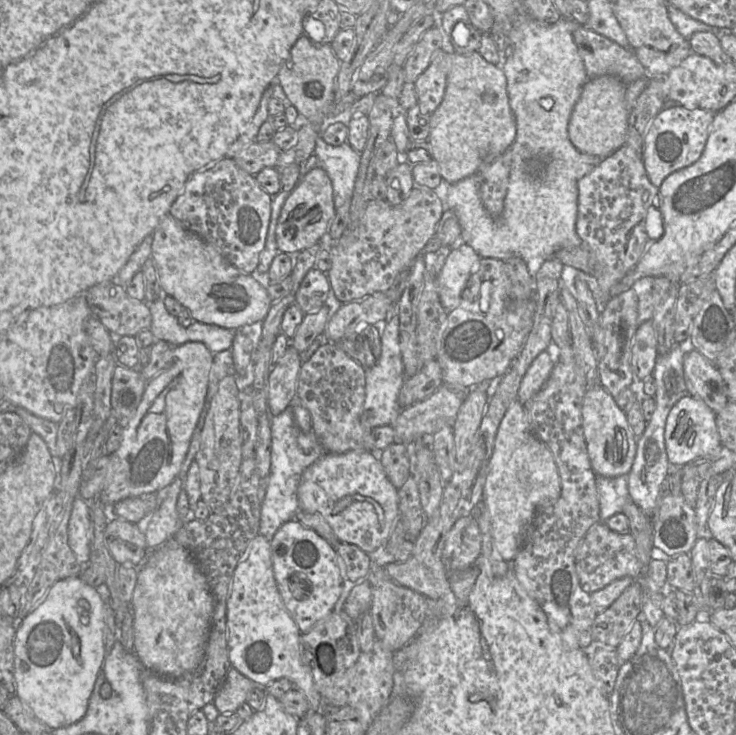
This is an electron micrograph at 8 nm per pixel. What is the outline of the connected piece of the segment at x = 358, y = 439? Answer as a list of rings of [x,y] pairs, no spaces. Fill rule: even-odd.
[[[323,342],[311,358],[301,365],[296,398],[309,411],[312,433],[326,452],[343,453],[350,450],[370,450],[370,431],[361,423],[365,398],[365,369],[332,342]]]

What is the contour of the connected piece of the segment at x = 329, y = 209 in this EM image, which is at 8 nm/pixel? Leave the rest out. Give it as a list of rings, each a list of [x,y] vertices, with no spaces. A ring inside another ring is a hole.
[[[317,166],[303,176],[282,207],[276,227],[276,242],[279,251],[295,255],[325,241],[327,230],[335,213],[331,180],[326,171]]]

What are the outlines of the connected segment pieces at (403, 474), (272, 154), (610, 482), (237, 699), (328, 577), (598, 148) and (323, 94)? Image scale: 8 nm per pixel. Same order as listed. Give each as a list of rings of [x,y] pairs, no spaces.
[[[392,443],[382,451],[371,451],[380,460],[389,481],[400,488],[411,474],[410,448],[403,443]]]
[[[255,141],[240,151],[233,160],[240,169],[255,176],[263,168],[275,167],[280,152],[272,141]]]
[[[596,476],[596,488],[601,522],[605,523],[611,516],[623,513],[624,505],[629,499],[627,476]]]
[[[231,667],[222,687],[216,693],[213,703],[221,714],[236,713],[237,708],[246,702],[247,694],[254,685],[259,684]]]
[[[297,519],[282,524],[270,540],[273,574],[284,606],[301,633],[335,610],[342,592],[342,577],[334,547]]]
[[[612,75],[587,80],[568,124],[569,139],[580,152],[605,159],[625,144],[631,111],[626,101],[626,89],[627,84]]]
[[[300,35],[291,46],[276,80],[297,109],[302,122],[321,123],[332,112],[334,81],[340,65],[341,61],[329,44],[318,44]]]

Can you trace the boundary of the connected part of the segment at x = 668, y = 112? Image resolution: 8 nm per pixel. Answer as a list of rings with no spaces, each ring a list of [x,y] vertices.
[[[668,101],[655,116],[644,136],[642,159],[650,182],[659,187],[671,173],[696,162],[701,156],[715,116],[715,112],[704,109],[688,109]]]

